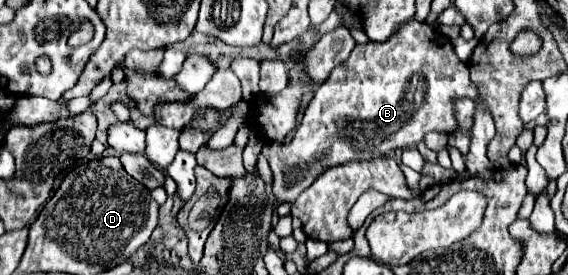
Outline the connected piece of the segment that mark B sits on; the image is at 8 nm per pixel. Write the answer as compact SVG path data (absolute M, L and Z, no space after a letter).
M409 19L385 43L369 41L365 45L355 45L349 59L337 65L331 71L329 79L315 91L293 139L289 143L265 141L261 151L267 157L269 167L273 171L273 193L277 201L293 203L329 167L337 167L349 161L369 161L369 159L385 157L389 151L395 151L395 149L415 149L417 143L429 131L437 131L445 135L455 133L459 129L455 109L453 109L453 101L457 97L461 99L469 97L475 103L473 127L469 129L469 139L471 139L469 152L465 156L465 162L469 162L467 169L471 171L473 177L489 181L495 175L495 167L489 163L489 157L487 157L487 145L495 135L493 115L489 115L477 83L469 79L469 67L455 55L453 43L431 25L421 23L417 19Z

